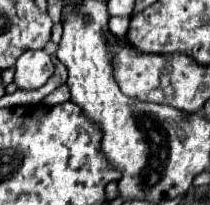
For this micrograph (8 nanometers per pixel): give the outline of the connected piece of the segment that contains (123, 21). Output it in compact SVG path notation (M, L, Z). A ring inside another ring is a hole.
M112 16L109 20L109 29L120 39L125 39L130 19L126 17Z

